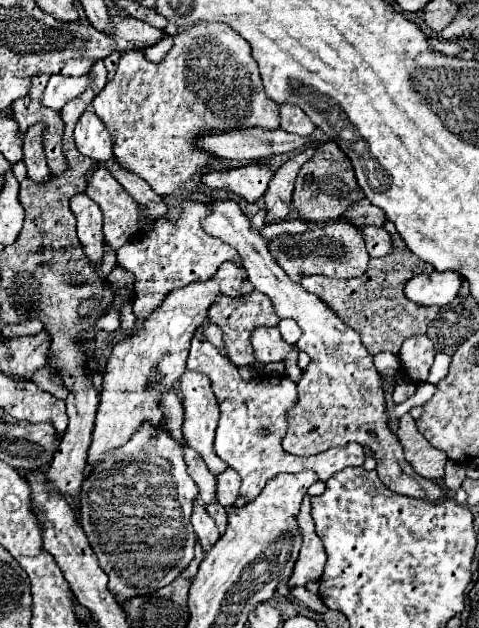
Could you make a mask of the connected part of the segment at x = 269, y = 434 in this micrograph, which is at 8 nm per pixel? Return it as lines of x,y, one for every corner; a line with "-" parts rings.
192,338
186,368
202,372
210,378
212,392
220,406
217,431
224,432
224,435
215,435
214,451
230,468
242,476
240,494
246,496
248,500
254,500
262,492
264,484
280,472
314,470
320,482
326,482
330,476
334,476
336,472
348,466
364,464
364,448
354,442
304,458
286,454
282,450
280,442
282,442
282,434
286,434
286,410
294,406
294,398
296,398
296,384
290,378
286,378
286,374
282,376
256,374
256,378
244,380
238,368
232,362
228,362
204,338

